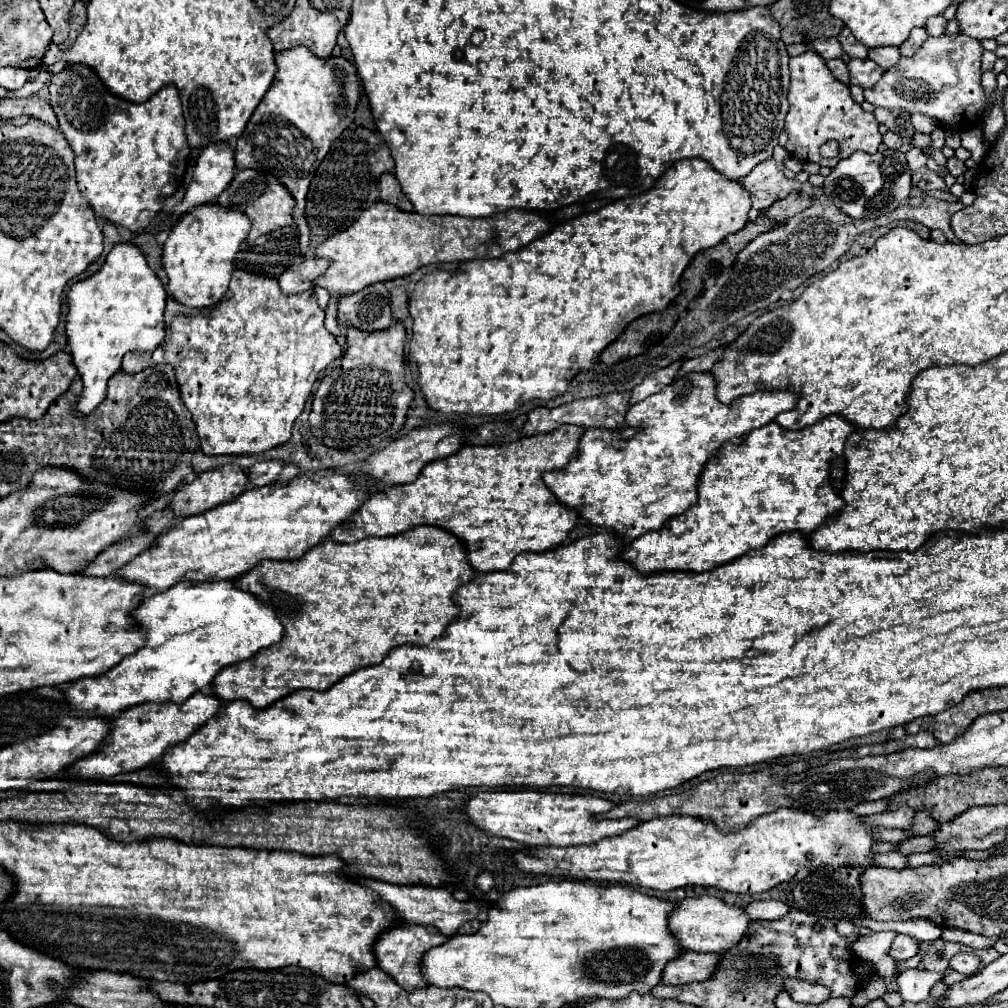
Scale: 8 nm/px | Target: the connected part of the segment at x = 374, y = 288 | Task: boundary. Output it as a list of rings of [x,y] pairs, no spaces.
[[[370,284],[368,288],[352,294],[352,296],[342,296],[338,300],[338,324],[344,326],[354,326],[364,332],[380,332],[386,330],[394,324],[392,314],[390,314],[390,292],[386,290],[384,284]]]

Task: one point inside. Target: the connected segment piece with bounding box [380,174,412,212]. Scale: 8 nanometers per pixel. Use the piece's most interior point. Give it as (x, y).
(390, 192)

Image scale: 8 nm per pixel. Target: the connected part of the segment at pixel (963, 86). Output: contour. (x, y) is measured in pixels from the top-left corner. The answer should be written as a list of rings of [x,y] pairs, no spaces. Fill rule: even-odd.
[[[964,34],[928,38],[912,58],[900,58],[896,66],[884,72],[880,82],[864,90],[864,98],[874,106],[926,114],[950,130],[976,126],[976,120],[980,120],[982,108],[986,106],[986,96],[980,84],[982,52],[984,48],[980,42]]]

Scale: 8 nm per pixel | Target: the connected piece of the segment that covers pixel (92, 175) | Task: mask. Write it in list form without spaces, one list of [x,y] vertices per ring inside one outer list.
[[[72,64],[70,70],[54,74],[52,78],[50,104],[58,116],[62,134],[76,154],[78,188],[88,198],[92,210],[96,210],[94,214],[130,232],[140,232],[162,210],[162,198],[168,198],[160,214],[164,218],[184,196],[184,190],[176,188],[190,154],[176,88],[166,86],[148,102],[132,104],[108,92],[100,78],[80,64]]]

